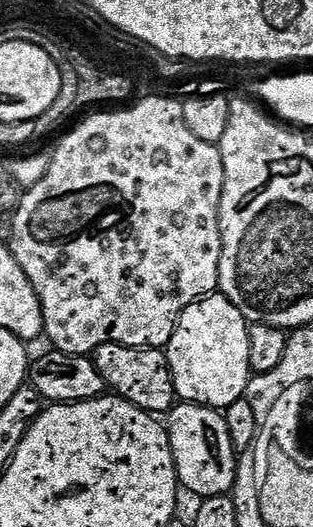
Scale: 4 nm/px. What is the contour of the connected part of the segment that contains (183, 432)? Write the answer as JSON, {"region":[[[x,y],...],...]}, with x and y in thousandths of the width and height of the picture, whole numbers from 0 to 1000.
{"region":[[[569,765],[537,784],[534,818],[540,850],[565,886],[565,909],[588,932],[594,926],[620,934],[629,945],[741,935],[764,860],[738,839],[738,824],[725,824],[716,787],[696,776],[655,774],[642,767]]]}

